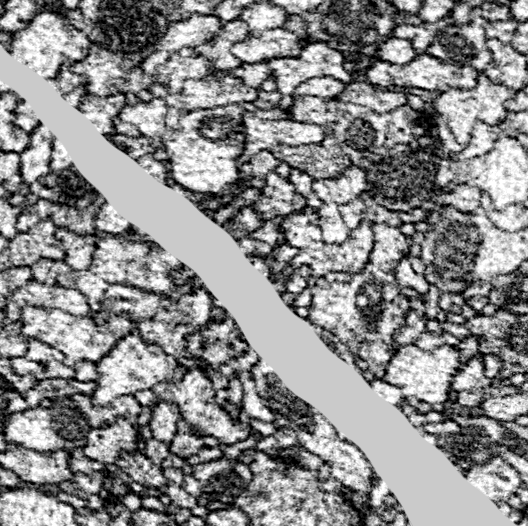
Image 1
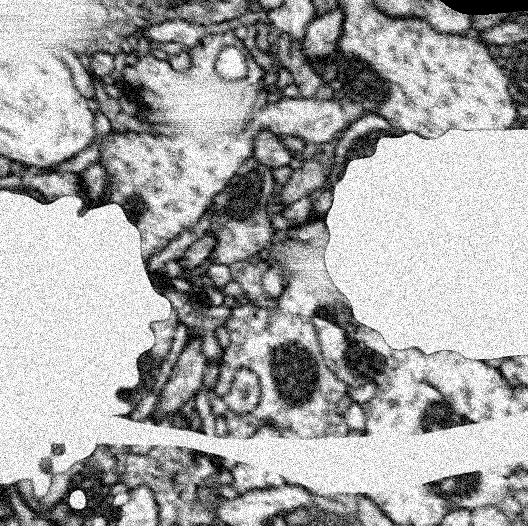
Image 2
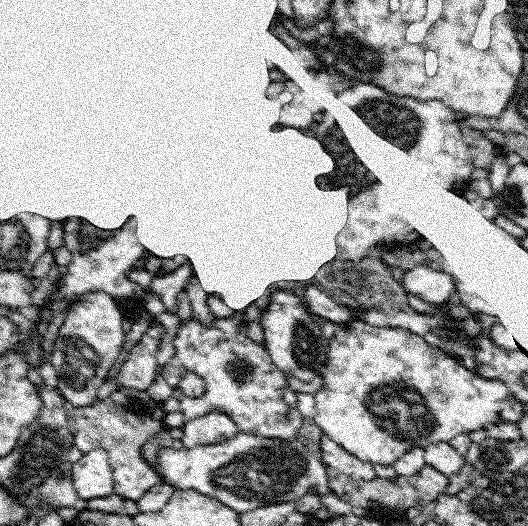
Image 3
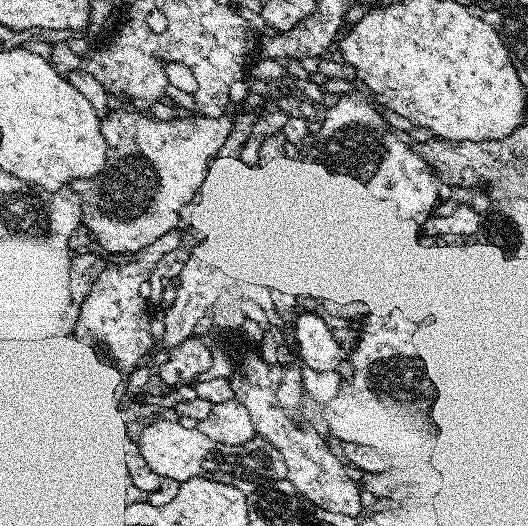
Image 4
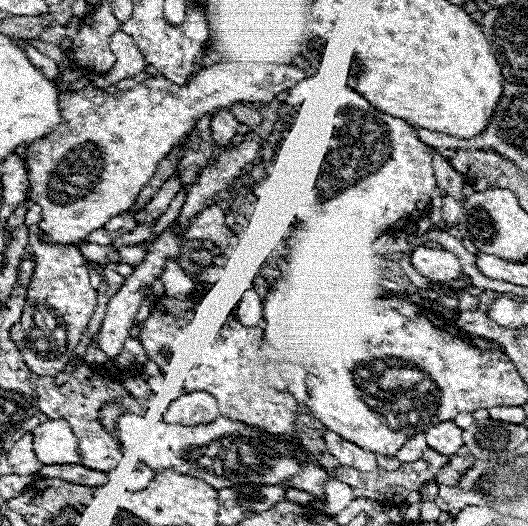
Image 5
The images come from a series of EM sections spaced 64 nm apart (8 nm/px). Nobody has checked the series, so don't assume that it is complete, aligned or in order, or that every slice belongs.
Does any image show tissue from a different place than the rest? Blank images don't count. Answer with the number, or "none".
1

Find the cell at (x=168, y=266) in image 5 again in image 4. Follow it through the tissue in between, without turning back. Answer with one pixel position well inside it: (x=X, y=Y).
(x=227, y=314)

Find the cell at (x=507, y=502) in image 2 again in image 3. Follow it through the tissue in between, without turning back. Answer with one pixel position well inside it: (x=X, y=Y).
(x=463, y=443)

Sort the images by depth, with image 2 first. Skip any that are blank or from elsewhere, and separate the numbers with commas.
2, 3, 5, 4

